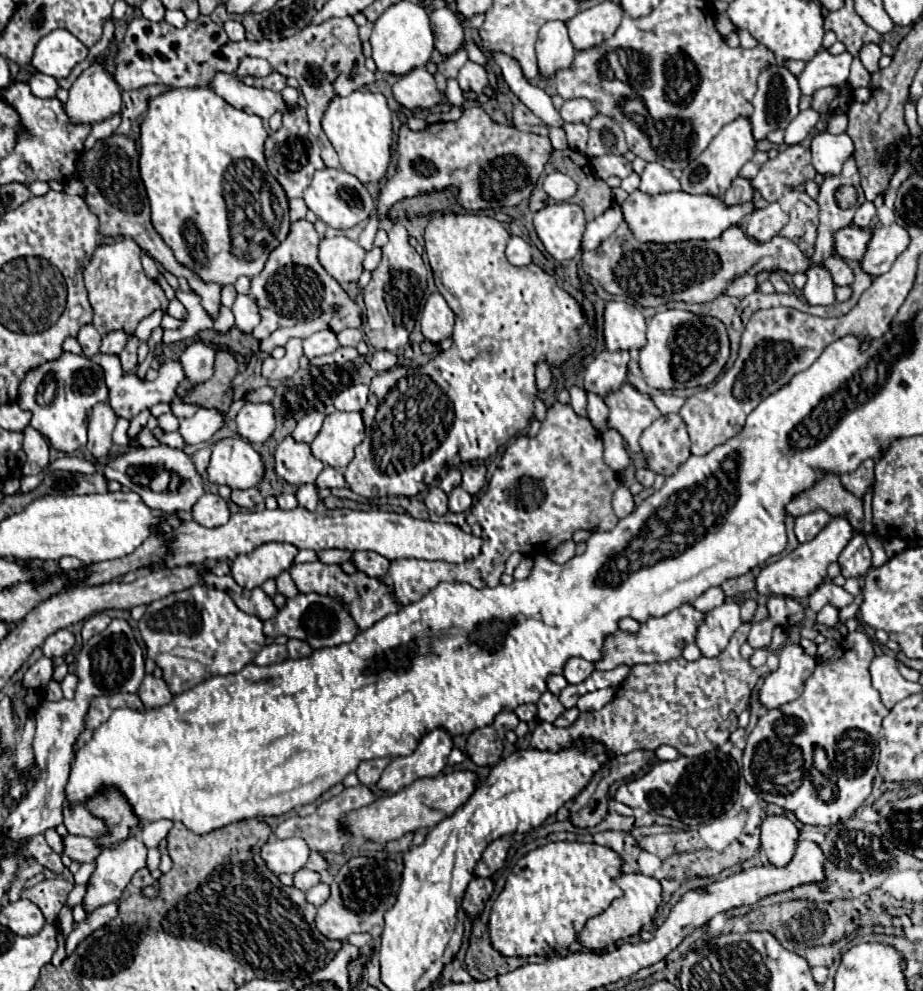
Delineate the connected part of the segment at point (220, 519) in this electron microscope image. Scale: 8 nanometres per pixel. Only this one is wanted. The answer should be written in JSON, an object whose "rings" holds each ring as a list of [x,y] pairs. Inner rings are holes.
{"rings":[[[205,493],[195,507],[191,509],[193,521],[203,523],[205,527],[219,527],[223,523],[229,521],[229,505],[221,495],[213,495],[213,493]]]}

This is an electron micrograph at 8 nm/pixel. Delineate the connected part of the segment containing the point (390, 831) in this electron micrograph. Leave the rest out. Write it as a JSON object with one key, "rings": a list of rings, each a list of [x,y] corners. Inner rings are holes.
{"rings":[[[463,769],[463,771],[451,771],[441,773],[437,777],[423,777],[411,783],[409,787],[401,789],[393,795],[381,795],[371,807],[363,807],[359,811],[351,811],[347,815],[345,823],[351,831],[351,835],[363,835],[375,843],[387,843],[393,839],[403,837],[409,831],[417,829],[431,829],[435,823],[451,817],[461,805],[467,803],[467,799],[473,795],[473,791],[479,787],[477,773]]]}

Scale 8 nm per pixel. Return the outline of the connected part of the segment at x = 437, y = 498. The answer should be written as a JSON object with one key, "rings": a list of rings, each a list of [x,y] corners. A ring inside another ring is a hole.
{"rings":[[[431,486],[425,497],[425,505],[439,516],[448,512],[448,497],[446,493],[436,486]]]}

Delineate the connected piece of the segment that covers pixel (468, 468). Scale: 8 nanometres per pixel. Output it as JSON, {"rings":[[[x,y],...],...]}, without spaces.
{"rings":[[[467,463],[463,467],[463,483],[461,483],[461,487],[467,493],[475,495],[475,493],[481,491],[483,483],[485,483],[485,465],[481,465],[481,463]]]}

